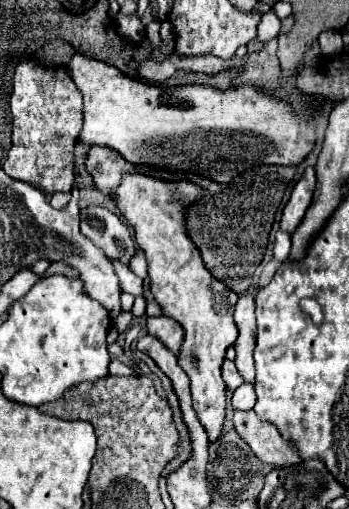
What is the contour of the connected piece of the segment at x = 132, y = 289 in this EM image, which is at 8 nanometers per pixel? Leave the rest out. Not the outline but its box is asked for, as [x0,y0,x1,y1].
[110,259,142,297]

